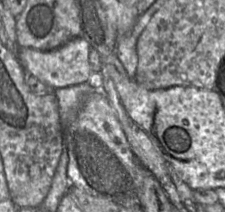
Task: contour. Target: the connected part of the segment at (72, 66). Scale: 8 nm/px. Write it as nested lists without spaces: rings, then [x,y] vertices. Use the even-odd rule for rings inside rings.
[[[82,36],[76,37],[59,48],[42,51],[28,47],[16,50],[16,56],[26,73],[32,74],[53,89],[78,85],[95,77],[89,63],[91,46]]]

